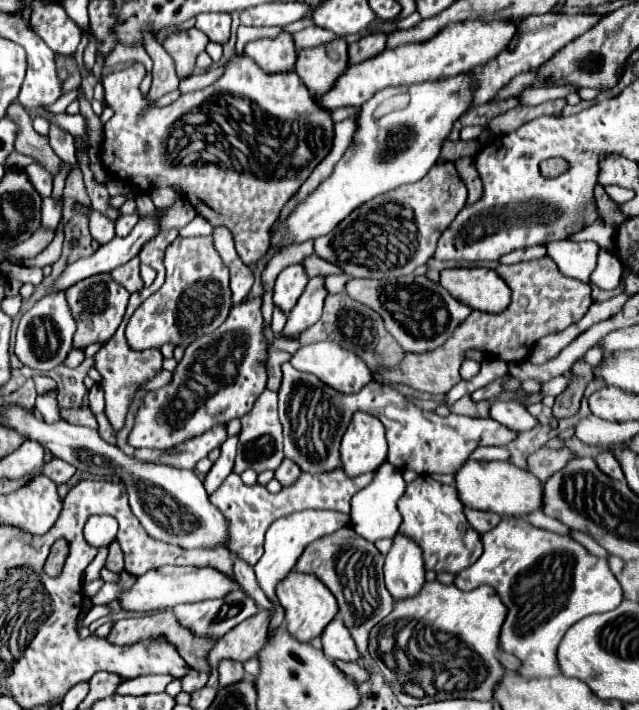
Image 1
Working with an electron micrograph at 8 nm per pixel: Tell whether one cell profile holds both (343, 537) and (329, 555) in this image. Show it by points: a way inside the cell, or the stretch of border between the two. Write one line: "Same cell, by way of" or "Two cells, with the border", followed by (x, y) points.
Same cell, by way of (335, 548)

